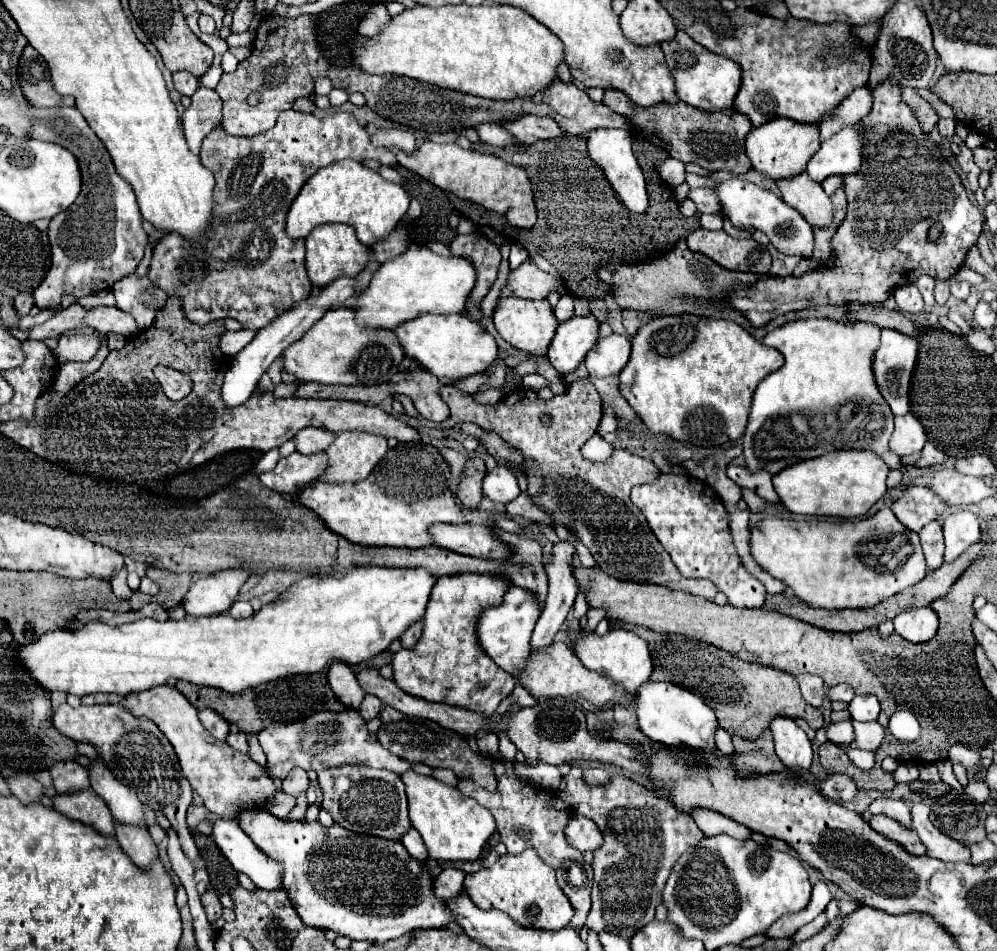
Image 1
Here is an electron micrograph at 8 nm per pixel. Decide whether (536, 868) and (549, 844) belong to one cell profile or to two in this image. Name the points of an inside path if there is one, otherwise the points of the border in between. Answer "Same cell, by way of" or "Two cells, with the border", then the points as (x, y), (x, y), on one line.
Two cells, with the border (508, 853), (517, 855), (524, 852), (527, 848), (534, 848), (537, 854), (555, 869), (557, 884), (569, 899), (573, 909)

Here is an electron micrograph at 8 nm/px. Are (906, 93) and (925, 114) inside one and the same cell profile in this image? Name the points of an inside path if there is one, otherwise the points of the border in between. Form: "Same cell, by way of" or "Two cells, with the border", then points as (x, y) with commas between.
Same cell, by way of (919, 102)

